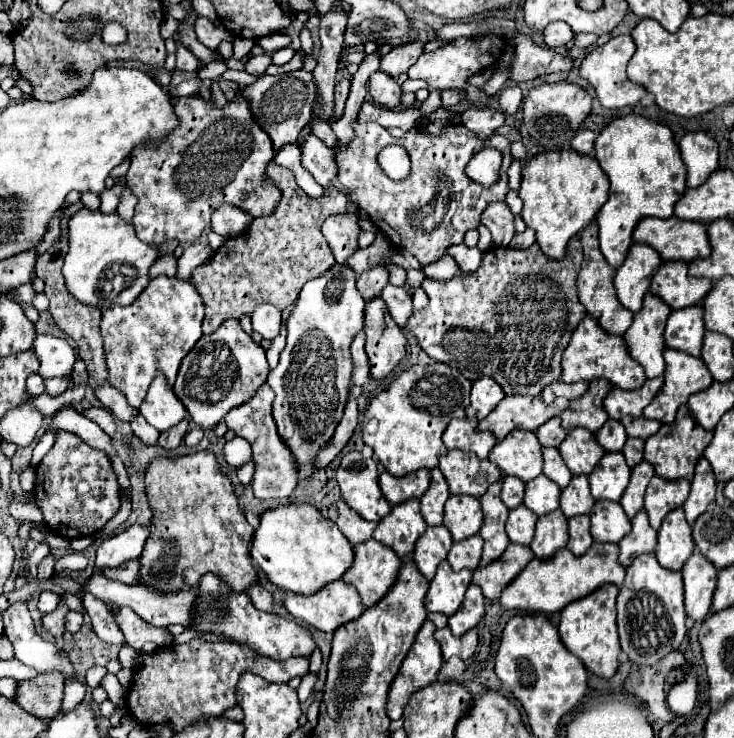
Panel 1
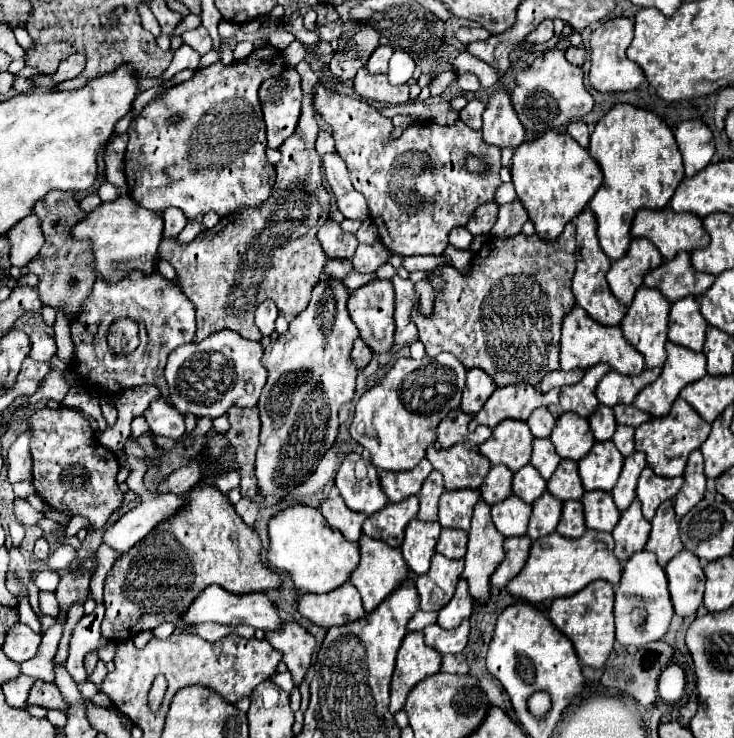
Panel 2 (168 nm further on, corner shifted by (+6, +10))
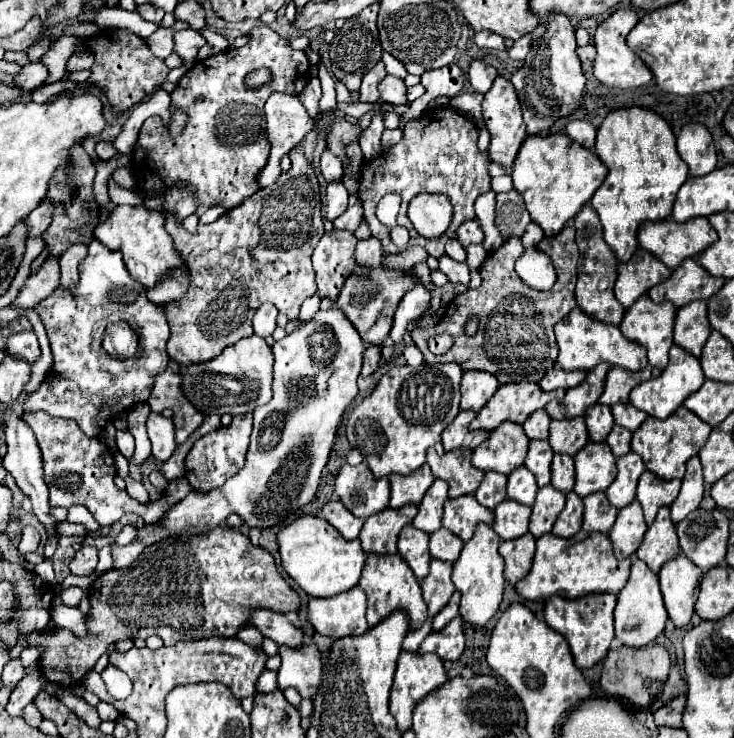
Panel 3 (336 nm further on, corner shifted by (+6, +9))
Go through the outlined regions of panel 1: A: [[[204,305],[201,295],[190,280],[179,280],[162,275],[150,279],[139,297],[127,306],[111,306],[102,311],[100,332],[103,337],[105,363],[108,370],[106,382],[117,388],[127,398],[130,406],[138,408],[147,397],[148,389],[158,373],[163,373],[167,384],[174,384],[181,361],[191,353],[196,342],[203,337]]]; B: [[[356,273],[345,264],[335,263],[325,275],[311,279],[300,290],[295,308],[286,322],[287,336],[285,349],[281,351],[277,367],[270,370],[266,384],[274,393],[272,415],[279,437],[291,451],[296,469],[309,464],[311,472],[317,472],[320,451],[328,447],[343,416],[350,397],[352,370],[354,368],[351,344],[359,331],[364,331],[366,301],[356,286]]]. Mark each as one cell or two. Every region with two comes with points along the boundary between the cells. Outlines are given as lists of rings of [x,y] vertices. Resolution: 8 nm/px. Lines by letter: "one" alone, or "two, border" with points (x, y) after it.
A: one
B: one

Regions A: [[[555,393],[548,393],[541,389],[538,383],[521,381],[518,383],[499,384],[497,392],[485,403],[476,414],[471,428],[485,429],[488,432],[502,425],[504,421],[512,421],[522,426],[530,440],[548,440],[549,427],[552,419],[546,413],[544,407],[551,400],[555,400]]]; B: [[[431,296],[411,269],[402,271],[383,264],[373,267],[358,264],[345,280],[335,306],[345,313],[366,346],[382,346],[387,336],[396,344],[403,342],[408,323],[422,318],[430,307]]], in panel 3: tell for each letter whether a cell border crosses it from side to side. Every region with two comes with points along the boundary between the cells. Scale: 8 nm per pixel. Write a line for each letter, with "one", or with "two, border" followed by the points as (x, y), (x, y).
A: two, border (543, 409), (539, 408), (533, 411), (522, 422), (522, 425)
B: two, border (418, 280), (400, 299), (394, 310), (388, 335)

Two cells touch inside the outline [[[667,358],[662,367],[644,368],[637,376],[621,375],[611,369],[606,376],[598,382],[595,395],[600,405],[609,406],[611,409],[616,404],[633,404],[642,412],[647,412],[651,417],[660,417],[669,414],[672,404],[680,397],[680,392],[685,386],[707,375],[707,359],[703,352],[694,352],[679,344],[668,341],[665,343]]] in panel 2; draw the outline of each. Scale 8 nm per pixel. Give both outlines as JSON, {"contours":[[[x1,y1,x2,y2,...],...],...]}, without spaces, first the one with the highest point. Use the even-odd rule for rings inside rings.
{"contours":[[[668,341,665,343,665,351,667,358,665,365,662,366,661,375,659,378,649,384,649,386,643,388,636,399,633,401,633,405,636,408,640,408,642,412,647,412,651,417,660,417,669,414,672,404,680,397,680,392,685,386,703,378,707,375,707,359,703,352,694,352,679,344]],[[662,367,644,368,644,371,637,376,621,375,611,369,606,376,598,382,595,395,600,405,609,406,611,409,616,404,633,404,637,394,643,388,655,382,661,375]]]}

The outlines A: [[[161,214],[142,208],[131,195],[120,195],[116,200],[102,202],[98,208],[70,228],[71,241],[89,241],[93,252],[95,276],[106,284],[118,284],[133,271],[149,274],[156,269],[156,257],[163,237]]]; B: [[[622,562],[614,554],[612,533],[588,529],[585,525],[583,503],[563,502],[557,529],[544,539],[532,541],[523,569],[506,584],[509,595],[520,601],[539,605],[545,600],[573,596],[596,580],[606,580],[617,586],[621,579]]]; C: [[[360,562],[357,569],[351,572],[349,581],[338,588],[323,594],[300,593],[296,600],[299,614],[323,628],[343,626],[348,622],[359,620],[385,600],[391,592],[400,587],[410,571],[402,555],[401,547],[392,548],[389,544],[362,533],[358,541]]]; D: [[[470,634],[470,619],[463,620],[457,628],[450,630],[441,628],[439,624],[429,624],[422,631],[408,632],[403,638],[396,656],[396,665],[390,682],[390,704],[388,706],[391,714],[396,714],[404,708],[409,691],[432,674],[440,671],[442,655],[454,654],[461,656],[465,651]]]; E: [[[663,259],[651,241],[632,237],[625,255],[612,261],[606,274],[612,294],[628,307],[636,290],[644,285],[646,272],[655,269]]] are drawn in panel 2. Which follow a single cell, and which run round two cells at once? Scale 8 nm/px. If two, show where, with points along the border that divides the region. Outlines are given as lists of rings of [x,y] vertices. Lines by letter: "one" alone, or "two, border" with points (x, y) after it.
A: one
B: two, border (588, 529), (579, 537), (574, 538), (565, 537), (556, 531)
C: two, border (349, 580), (358, 591), (365, 612)
D: two, border (422, 631), (424, 641), (441, 655)
E: one

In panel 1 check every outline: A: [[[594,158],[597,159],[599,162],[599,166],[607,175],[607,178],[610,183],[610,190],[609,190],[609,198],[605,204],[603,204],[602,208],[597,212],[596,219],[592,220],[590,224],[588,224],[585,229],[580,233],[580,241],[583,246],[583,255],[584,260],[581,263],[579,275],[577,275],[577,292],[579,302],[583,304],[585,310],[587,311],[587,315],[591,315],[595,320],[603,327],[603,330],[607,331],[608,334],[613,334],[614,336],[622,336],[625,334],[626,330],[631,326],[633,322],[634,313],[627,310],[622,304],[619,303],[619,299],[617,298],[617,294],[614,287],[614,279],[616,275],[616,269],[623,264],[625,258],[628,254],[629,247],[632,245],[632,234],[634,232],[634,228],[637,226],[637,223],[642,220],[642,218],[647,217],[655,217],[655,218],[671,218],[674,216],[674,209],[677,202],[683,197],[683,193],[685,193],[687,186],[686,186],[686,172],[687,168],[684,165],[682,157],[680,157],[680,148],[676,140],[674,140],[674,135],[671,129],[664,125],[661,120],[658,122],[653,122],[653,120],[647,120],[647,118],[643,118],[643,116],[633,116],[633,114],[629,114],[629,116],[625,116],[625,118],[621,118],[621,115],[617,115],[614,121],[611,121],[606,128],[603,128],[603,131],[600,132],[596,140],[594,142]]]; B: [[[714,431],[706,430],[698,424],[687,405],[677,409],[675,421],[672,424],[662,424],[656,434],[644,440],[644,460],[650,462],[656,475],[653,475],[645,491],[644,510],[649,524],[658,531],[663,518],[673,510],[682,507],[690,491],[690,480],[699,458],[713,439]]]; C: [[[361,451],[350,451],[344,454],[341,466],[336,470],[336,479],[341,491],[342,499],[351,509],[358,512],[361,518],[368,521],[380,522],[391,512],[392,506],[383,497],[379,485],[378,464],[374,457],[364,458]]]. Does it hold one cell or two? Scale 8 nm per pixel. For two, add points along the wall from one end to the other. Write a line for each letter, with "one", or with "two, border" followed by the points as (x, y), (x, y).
A: two, border (596, 219), (600, 252), (604, 259), (615, 269)
B: two, border (655, 475), (669, 480), (686, 479), (689, 481)
C: one

